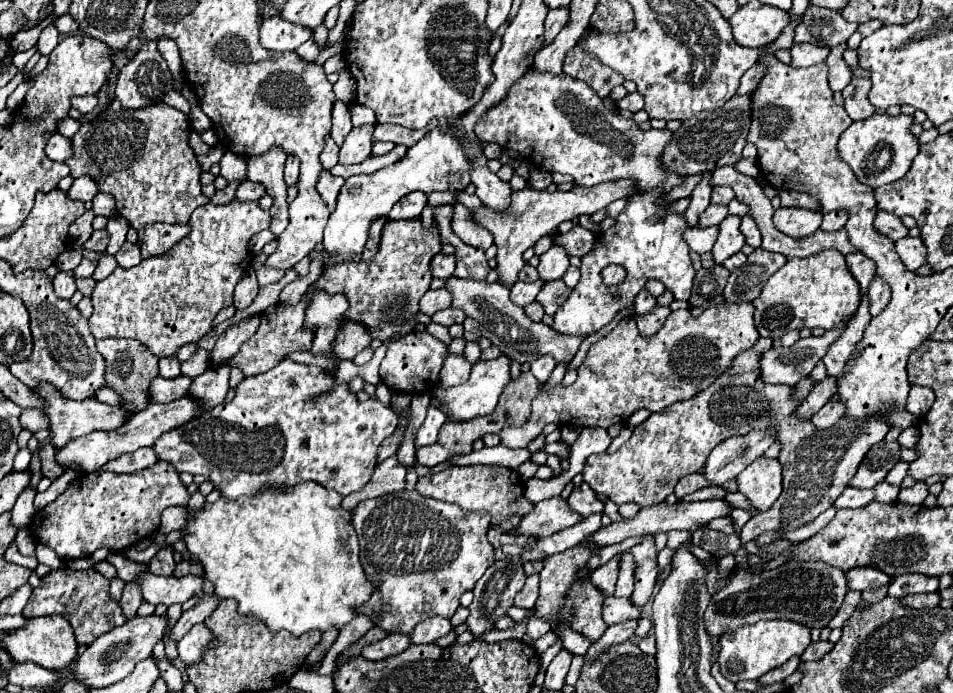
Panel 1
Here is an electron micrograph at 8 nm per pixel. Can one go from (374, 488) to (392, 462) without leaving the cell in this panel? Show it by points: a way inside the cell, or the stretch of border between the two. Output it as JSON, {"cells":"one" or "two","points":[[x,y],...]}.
{"cells":"one","points":[[385,469]]}

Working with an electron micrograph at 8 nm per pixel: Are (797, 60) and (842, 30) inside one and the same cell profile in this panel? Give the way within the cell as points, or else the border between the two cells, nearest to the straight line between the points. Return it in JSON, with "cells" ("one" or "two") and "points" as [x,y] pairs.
{"cells":"two","points":[[794,43],[810,43],[818,46],[827,46],[831,49]]}

